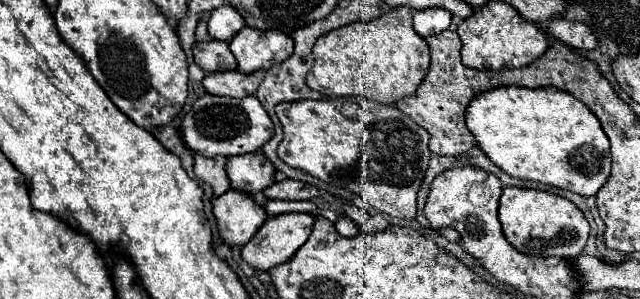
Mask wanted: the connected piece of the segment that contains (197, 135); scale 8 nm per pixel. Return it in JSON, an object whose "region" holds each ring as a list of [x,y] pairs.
{"region":[[[203,95],[195,101],[191,113],[187,113],[183,119],[183,139],[187,147],[205,157],[255,153],[271,137],[273,137],[273,121],[255,95],[243,99]]]}

